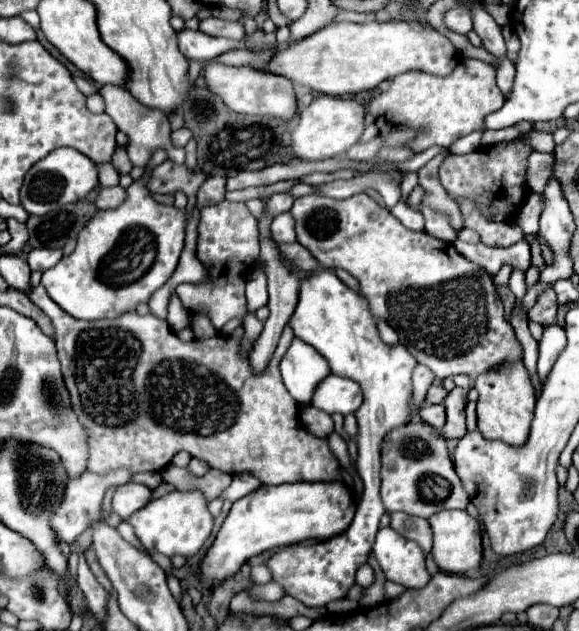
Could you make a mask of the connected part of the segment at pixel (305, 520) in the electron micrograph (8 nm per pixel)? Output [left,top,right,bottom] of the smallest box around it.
[202,480,354,588]

